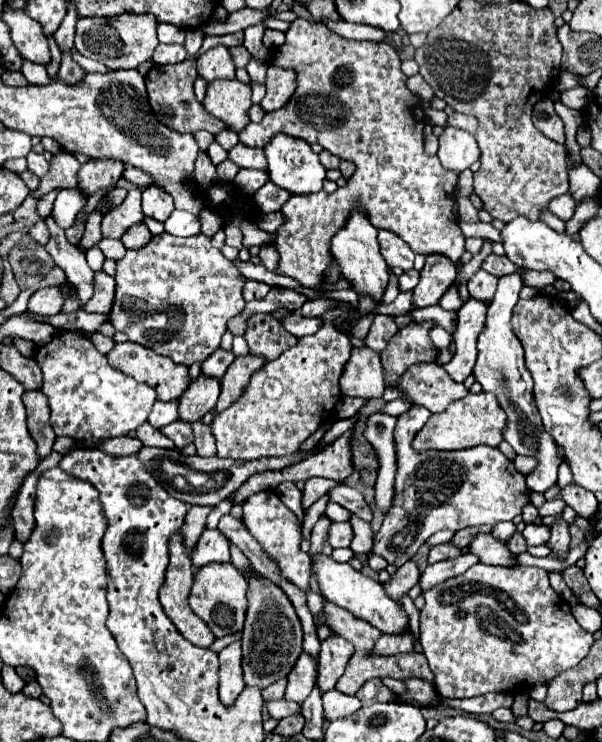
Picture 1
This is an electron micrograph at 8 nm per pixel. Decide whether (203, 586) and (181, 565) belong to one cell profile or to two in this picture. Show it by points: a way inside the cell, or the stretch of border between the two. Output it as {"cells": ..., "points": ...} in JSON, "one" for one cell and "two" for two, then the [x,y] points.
{"cells":"two","points":[[195,570],[194,582],[188,603],[191,610],[199,618],[203,619],[206,627],[209,627],[209,630],[216,639]]}

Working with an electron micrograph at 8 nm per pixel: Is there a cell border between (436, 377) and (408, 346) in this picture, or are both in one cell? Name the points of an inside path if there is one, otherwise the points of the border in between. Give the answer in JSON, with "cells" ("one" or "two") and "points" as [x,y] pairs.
{"cells":"two","points":[[397,387],[399,378],[411,366],[437,361]]}

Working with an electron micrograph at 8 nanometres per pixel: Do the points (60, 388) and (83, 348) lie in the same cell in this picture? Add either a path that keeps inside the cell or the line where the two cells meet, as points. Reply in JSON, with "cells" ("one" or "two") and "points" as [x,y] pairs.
{"cells":"one","points":[[75,375]]}

